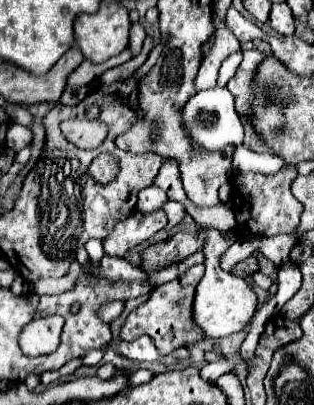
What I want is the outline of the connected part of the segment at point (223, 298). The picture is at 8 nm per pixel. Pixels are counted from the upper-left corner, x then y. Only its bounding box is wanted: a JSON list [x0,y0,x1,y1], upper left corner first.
[193,228,257,338]

